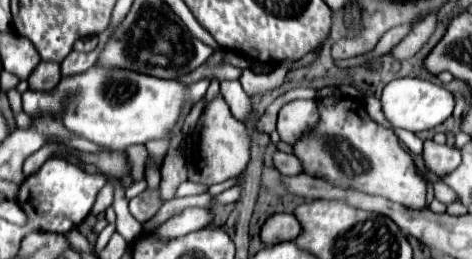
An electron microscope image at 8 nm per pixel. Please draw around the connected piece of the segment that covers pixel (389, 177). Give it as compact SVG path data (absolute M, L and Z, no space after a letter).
M341 97L329 107L317 103L317 111L317 125L293 143L293 155L301 161L303 173L325 179L333 187L385 197L409 209L425 207L425 181L417 177L413 159L403 151L393 131L383 129L367 115L361 99Z

